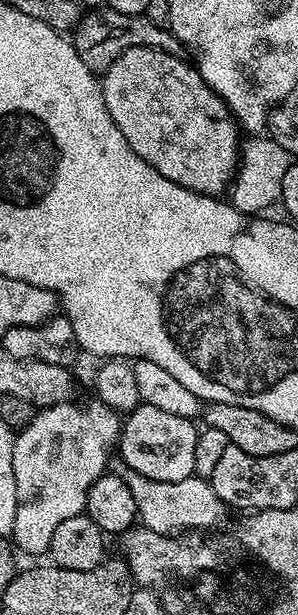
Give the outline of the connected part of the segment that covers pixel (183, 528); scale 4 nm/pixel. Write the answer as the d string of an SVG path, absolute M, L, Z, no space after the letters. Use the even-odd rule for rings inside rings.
M125 465L119 467L118 473L134 495L136 513L147 530L176 536L181 532L208 532L221 525L226 507L214 492L211 481L199 476L173 482L150 480Z

